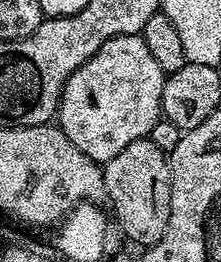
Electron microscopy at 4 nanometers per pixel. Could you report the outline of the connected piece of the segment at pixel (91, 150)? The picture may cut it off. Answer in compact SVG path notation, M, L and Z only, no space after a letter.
M140 34L115 36L107 40L107 44L103 44L103 48L99 48L95 56L91 56L91 60L84 62L67 80L61 102L57 105L56 125L60 126L67 140L83 152L83 156L91 156L91 160L99 164L109 162L127 145L140 138L148 138L151 128L162 121L161 97L166 77Z

